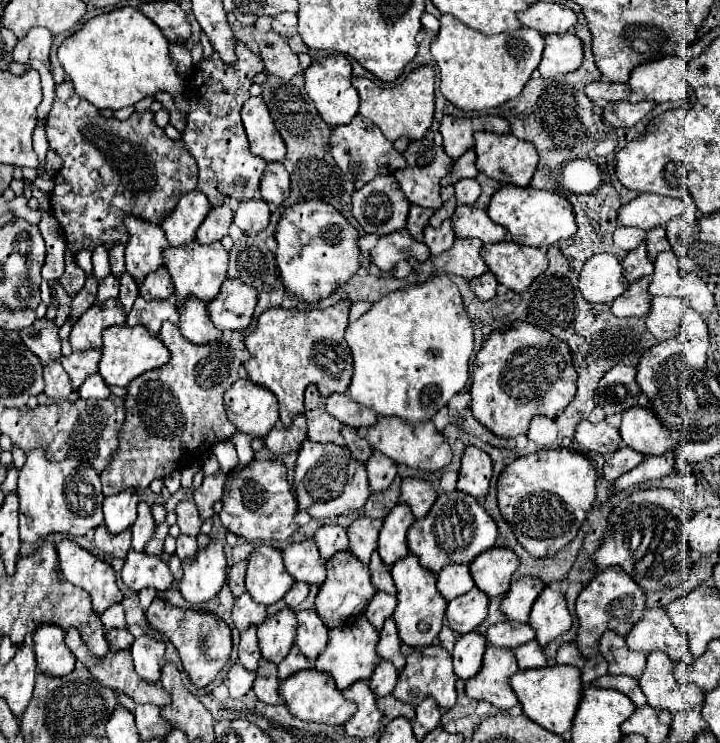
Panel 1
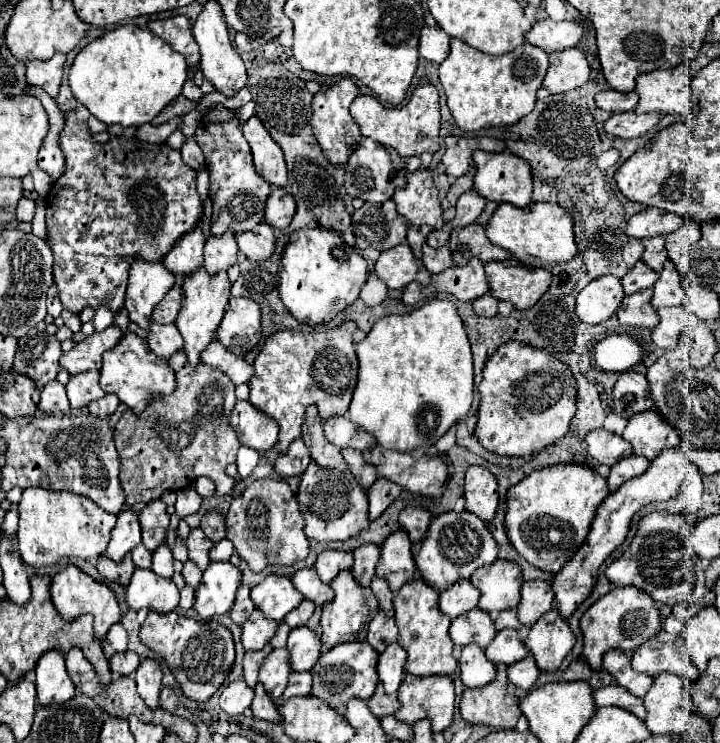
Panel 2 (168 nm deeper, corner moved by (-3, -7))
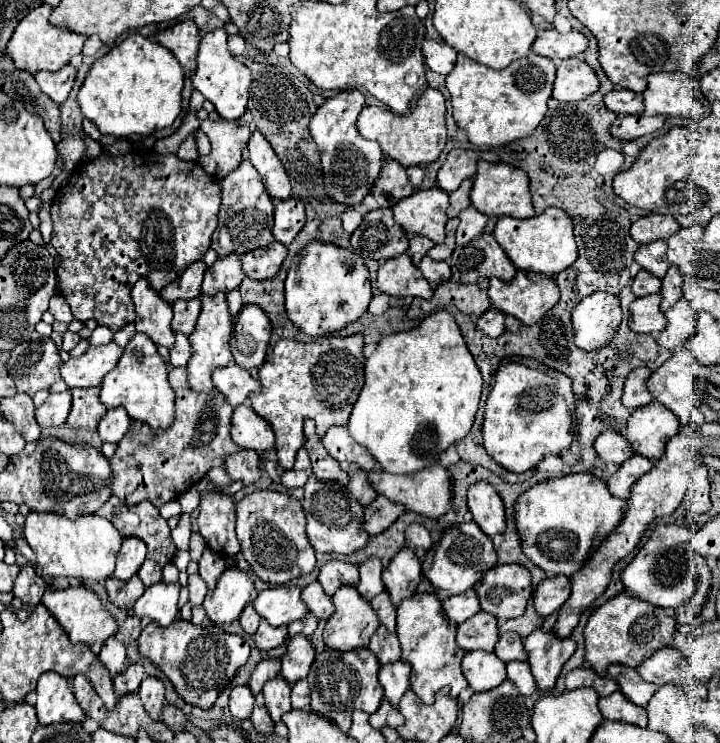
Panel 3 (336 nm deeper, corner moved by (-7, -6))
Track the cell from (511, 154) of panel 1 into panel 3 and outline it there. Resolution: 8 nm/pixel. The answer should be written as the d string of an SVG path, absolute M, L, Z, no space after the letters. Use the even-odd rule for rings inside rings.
M479 160L479 168L473 180L471 190L471 204L487 214L487 216L515 216L515 218L531 218L535 216L533 204L531 204L531 192L529 192L529 176L525 170L515 168L505 162L485 162Z

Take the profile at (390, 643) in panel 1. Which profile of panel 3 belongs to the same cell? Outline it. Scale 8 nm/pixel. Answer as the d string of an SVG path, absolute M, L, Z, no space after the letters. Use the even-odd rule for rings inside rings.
M403 660L381 666L381 670L379 670L379 682L385 690L385 698L395 708L397 708L399 698L403 696L403 692L409 688L409 672L411 672L411 664L403 662Z

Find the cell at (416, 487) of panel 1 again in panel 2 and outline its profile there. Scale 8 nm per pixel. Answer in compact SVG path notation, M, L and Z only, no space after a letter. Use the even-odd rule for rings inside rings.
M405 507L399 513L399 525L407 531L409 539L413 543L421 541L427 533L427 527L431 523L431 515L425 509L415 509L415 507Z

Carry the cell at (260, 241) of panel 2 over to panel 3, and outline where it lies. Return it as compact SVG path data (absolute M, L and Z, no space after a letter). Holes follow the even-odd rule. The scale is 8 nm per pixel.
M271 242L271 246L265 246L263 250L251 250L243 254L241 258L243 272L255 280L273 278L279 272L285 256L287 256L287 248L279 242Z

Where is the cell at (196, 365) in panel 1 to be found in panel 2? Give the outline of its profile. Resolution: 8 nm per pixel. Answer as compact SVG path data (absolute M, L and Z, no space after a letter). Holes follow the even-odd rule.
M183 351L179 355L173 355L169 359L171 369L175 371L177 377L177 389L173 395L167 399L159 399L159 403L151 403L143 415L131 415L131 411L123 411L117 429L113 433L115 437L115 447L119 453L121 461L121 471L119 471L119 481L121 489L125 491L125 505L133 507L137 503L149 503L159 499L165 491L179 491L185 487L193 485L193 479L205 475L211 477L217 483L217 495L227 495L233 487L235 481L225 475L225 467L229 463L235 463L237 449L241 447L233 427L229 425L229 415L235 407L235 385L227 381L225 375L219 375L219 371L211 371L207 365L199 365L199 369L191 371L191 365L187 363L187 357ZM191 421L191 433L185 429Z

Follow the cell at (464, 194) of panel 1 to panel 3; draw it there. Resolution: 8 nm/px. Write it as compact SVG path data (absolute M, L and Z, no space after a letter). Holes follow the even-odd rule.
M469 206L467 210L463 210L459 214L459 220L461 220L461 224L457 228L457 244L463 246L463 244L467 244L473 238L479 238L483 234L483 228L485 228L489 218L485 214L479 214L475 210L475 206Z

